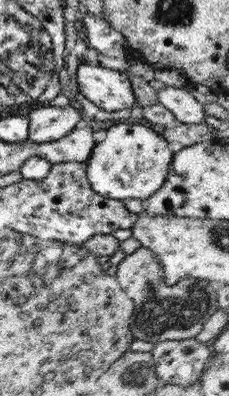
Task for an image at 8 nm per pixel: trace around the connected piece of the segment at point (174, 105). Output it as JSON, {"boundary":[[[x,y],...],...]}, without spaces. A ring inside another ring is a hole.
{"boundary":[[[161,85],[155,87],[157,102],[171,112],[176,123],[191,125],[204,122],[202,106],[190,95],[188,88]]]}

